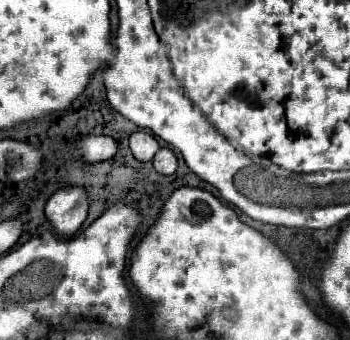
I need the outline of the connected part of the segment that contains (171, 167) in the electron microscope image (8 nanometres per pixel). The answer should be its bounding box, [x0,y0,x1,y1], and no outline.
[154,148,178,174]

